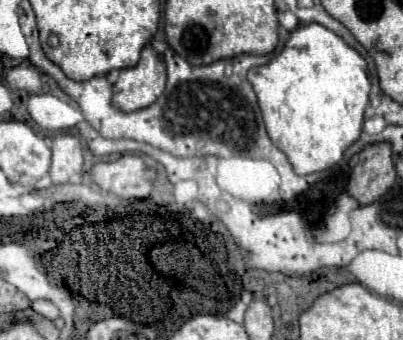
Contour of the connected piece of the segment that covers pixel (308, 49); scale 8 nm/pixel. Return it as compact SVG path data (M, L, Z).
M298 26L284 50L266 66L248 70L266 132L280 148L294 172L314 174L342 160L346 148L360 138L370 94L366 60L338 34L320 26Z

